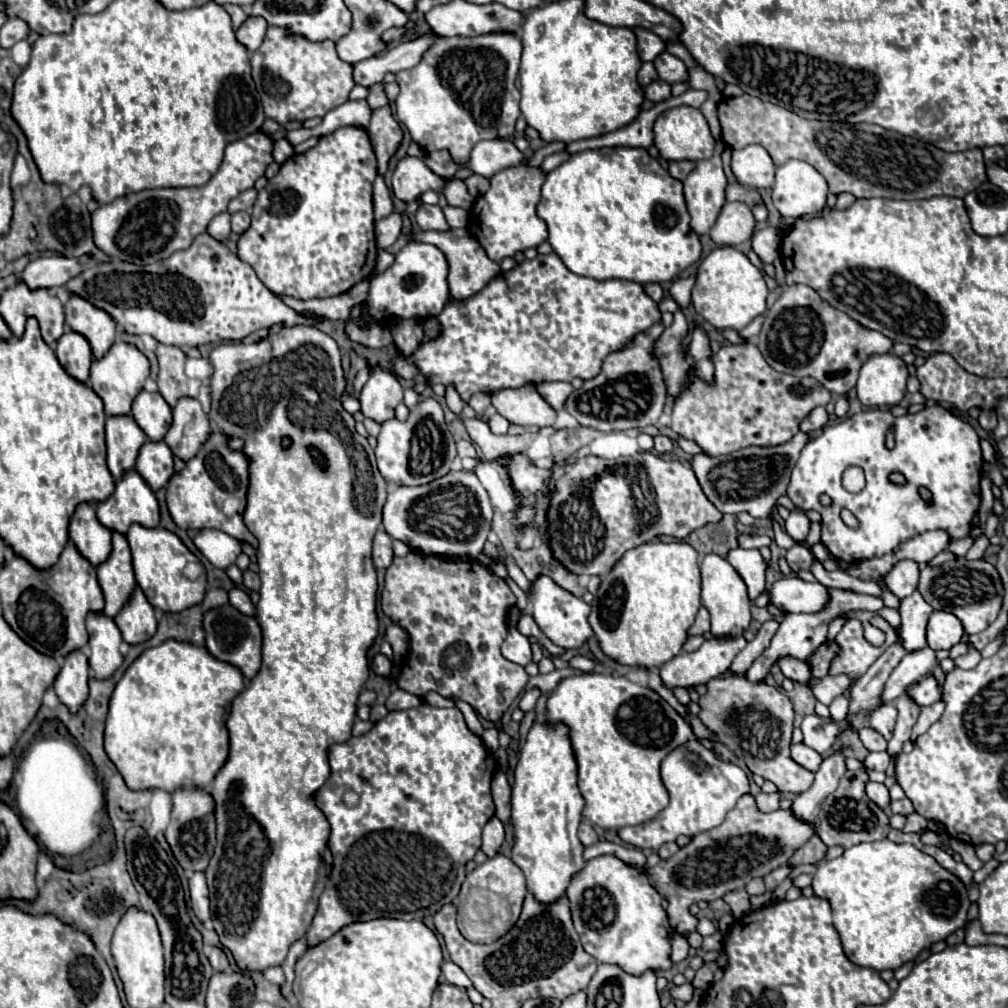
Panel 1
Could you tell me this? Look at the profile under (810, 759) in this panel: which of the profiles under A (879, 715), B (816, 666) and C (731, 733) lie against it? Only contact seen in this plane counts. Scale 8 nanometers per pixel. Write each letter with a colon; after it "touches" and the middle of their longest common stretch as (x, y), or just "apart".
A: apart
B: apart
C: touches (797, 763)

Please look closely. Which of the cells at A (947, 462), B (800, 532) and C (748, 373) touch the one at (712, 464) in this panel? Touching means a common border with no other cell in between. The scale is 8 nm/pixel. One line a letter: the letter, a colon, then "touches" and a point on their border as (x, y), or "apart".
A: touches (794, 465)
B: touches (790, 536)
C: touches (753, 445)

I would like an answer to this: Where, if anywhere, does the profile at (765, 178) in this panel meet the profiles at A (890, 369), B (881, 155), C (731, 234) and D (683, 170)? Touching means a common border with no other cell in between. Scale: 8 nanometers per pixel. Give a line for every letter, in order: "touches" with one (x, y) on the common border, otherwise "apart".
A: apart
B: touches (763, 148)
C: apart
D: apart

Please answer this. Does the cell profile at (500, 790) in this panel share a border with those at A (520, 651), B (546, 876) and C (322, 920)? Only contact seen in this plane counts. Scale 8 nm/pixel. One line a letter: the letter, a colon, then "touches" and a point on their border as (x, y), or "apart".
A: apart
B: touches (510, 804)
C: touches (491, 793)

